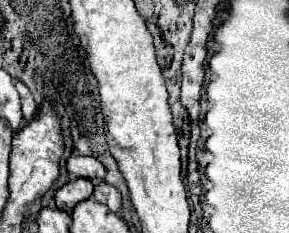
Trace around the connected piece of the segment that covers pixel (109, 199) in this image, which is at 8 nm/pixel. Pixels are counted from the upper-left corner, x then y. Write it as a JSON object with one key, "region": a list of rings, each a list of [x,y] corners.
{"region":[[[98,182],[98,184],[94,186],[92,196],[94,196],[94,200],[98,200],[98,202],[106,204],[106,206],[110,208],[110,212],[118,212],[118,210],[120,210],[120,206],[122,206],[120,192],[118,192],[114,186],[106,184],[106,182]]]}

